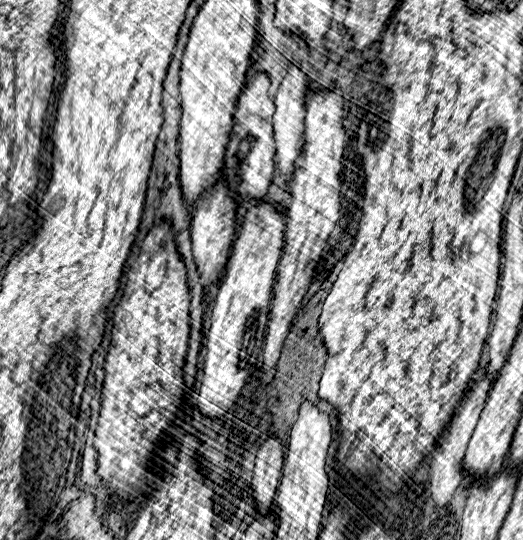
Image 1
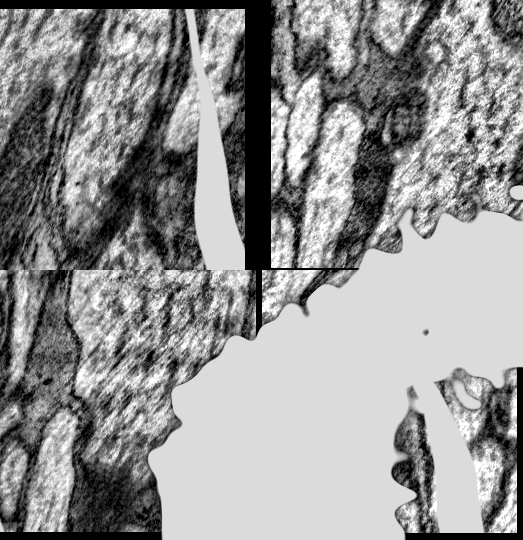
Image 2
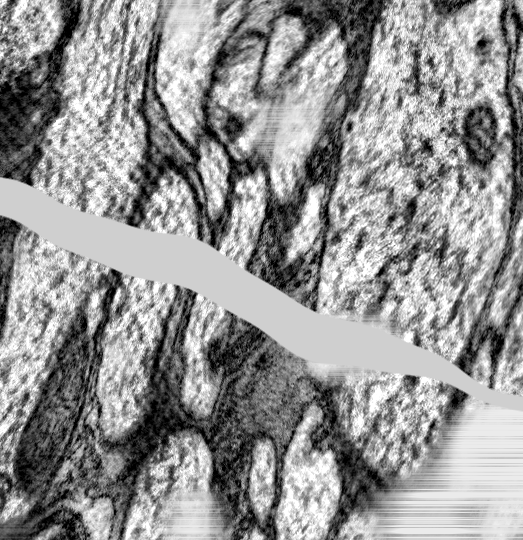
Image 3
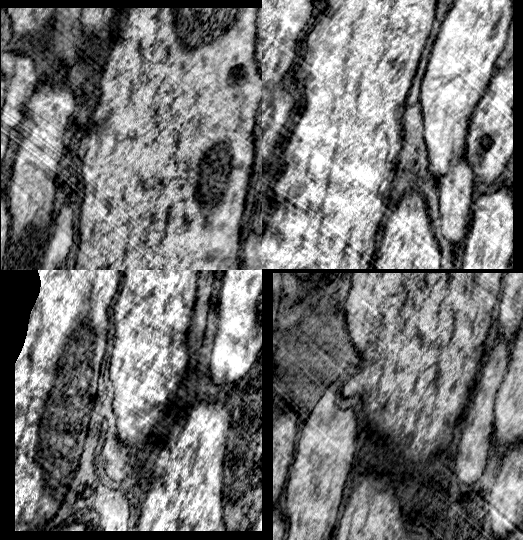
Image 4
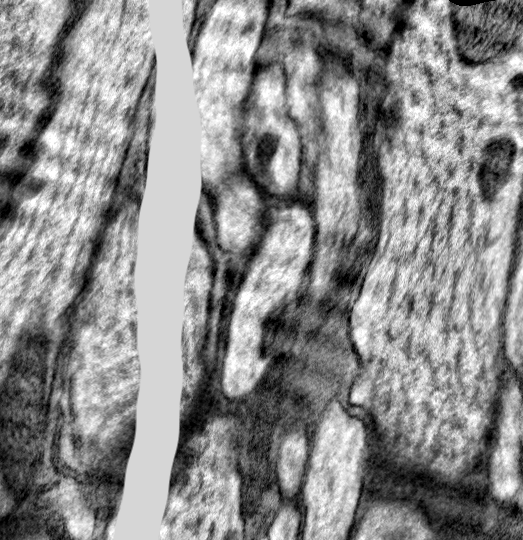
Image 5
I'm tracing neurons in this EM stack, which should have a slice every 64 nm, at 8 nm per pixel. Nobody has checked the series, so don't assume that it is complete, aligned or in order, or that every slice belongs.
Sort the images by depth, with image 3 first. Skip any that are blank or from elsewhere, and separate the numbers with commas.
3, 4, 5, 1, 2

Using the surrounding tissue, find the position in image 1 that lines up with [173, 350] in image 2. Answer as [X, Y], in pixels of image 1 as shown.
[409, 363]

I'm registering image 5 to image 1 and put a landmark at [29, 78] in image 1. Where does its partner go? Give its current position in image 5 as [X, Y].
[27, 104]

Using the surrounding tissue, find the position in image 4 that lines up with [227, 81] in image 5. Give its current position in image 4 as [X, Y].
[468, 81]

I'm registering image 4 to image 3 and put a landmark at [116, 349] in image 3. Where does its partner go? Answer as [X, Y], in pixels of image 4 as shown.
[130, 328]

